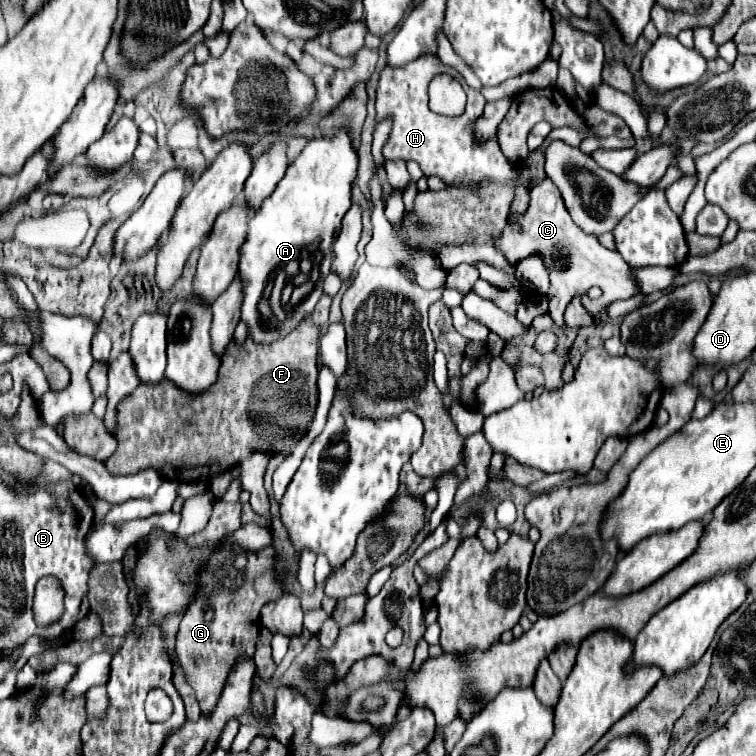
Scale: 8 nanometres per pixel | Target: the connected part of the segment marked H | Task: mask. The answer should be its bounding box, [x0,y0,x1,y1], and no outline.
[376,56,528,214]

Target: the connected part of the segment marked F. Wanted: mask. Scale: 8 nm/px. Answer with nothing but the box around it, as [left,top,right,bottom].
[106,324,318,482]

